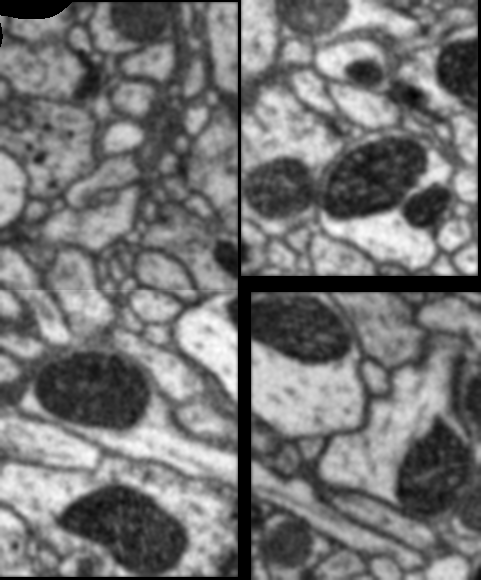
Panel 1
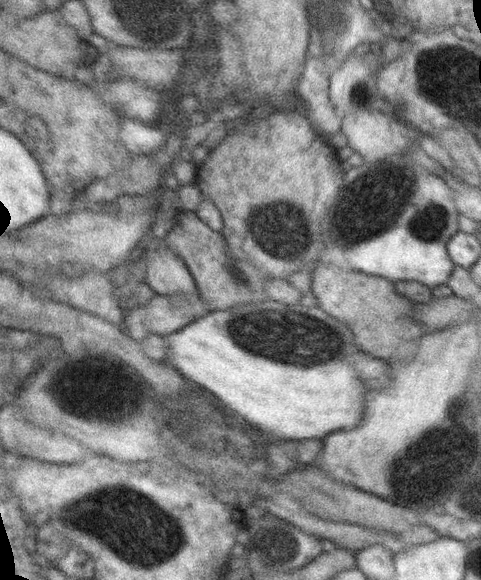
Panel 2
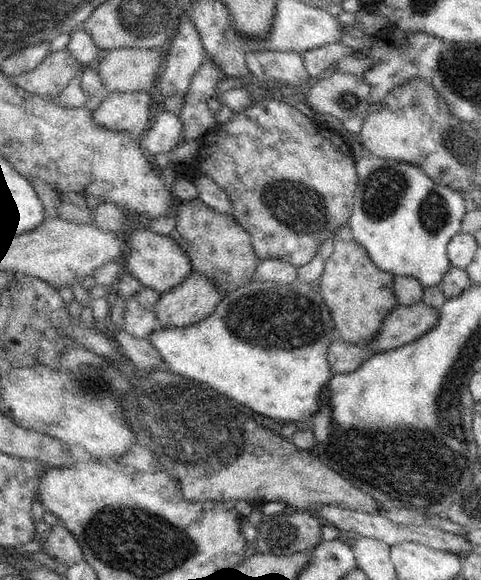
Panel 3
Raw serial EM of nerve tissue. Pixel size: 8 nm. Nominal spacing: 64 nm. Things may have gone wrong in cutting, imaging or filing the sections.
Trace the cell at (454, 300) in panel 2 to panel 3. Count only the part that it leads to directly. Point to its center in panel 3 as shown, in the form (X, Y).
(403, 326)

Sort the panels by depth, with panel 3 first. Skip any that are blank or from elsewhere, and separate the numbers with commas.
3, 2, 1

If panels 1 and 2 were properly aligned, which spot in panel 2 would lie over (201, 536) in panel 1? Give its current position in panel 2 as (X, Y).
(197, 536)

